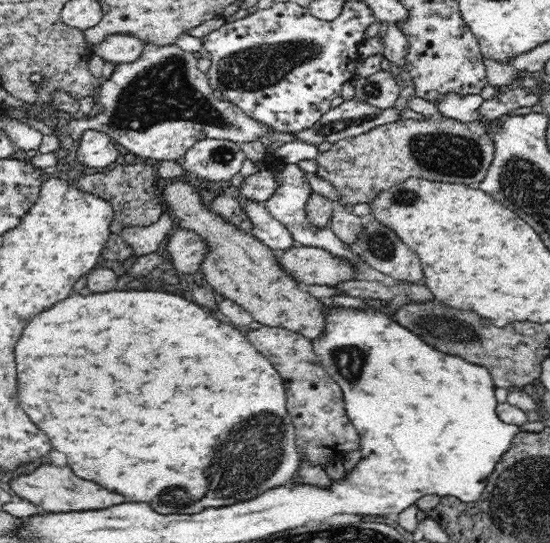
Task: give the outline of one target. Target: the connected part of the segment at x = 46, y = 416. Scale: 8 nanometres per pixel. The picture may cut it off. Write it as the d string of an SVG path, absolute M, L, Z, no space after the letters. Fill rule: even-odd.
M110 291L104 295L94 295L94 293L72 295L30 321L30 325L24 329L16 345L16 361L18 361L18 399L22 409L26 409L28 415L34 419L34 425L50 437L54 449L68 457L72 471L82 479L96 481L110 491L132 497L132 502L150 503L150 507L154 507L154 511L158 513L190 515L209 507L224 507L254 499L266 490L289 485L301 464L298 444L296 444L296 430L292 416L286 409L286 395L280 375L274 371L270 361L264 359L250 345L244 333L218 321L208 311L204 311L202 307L194 305L184 297L162 291ZM262 427L276 429L276 439L260 441L258 439L260 433L254 435L248 431L242 435L242 439L234 435L232 437L234 441L228 441L222 451L212 451L218 437L224 435L224 429L228 433L228 429L262 429Z

